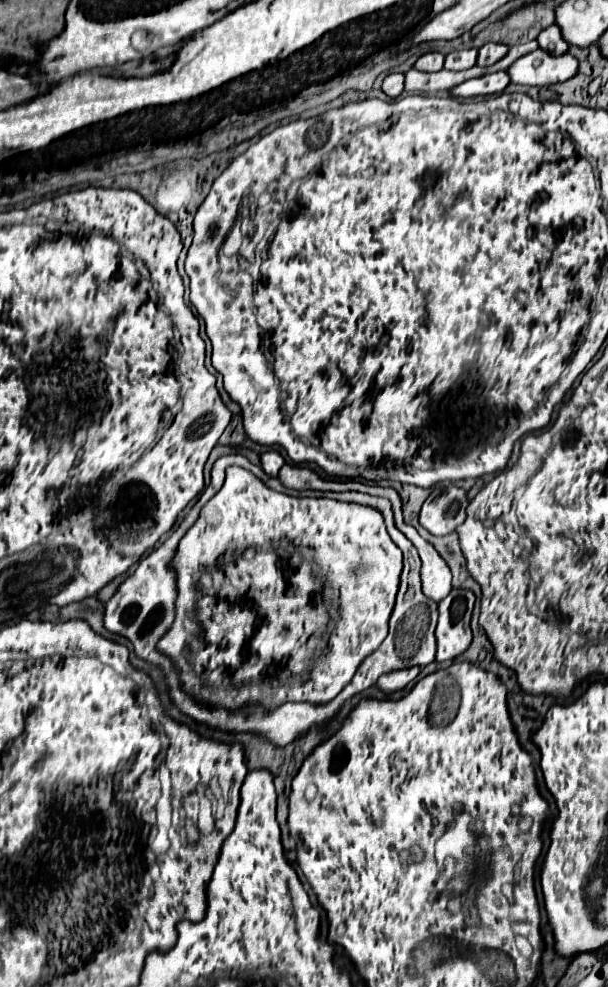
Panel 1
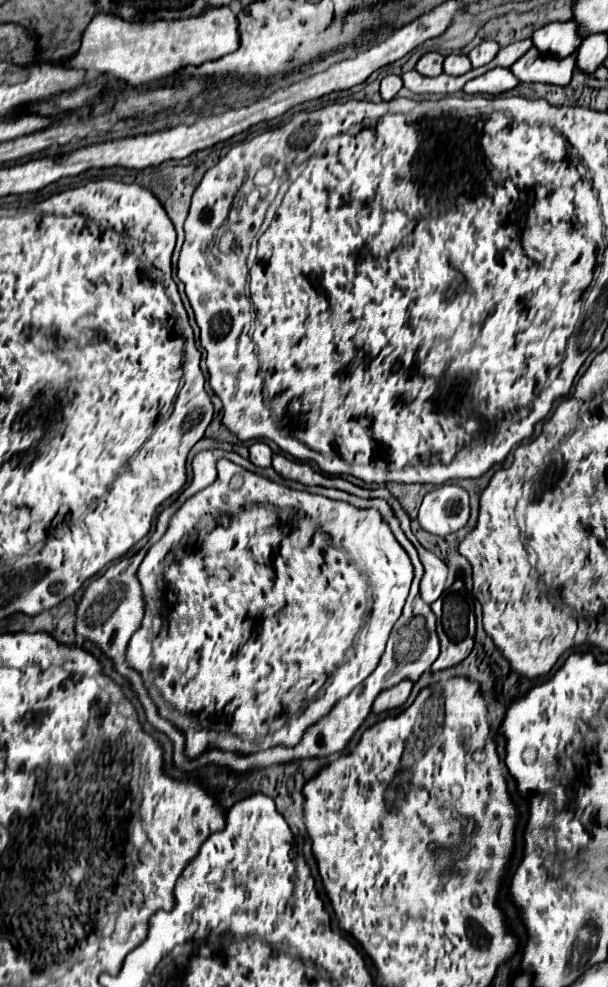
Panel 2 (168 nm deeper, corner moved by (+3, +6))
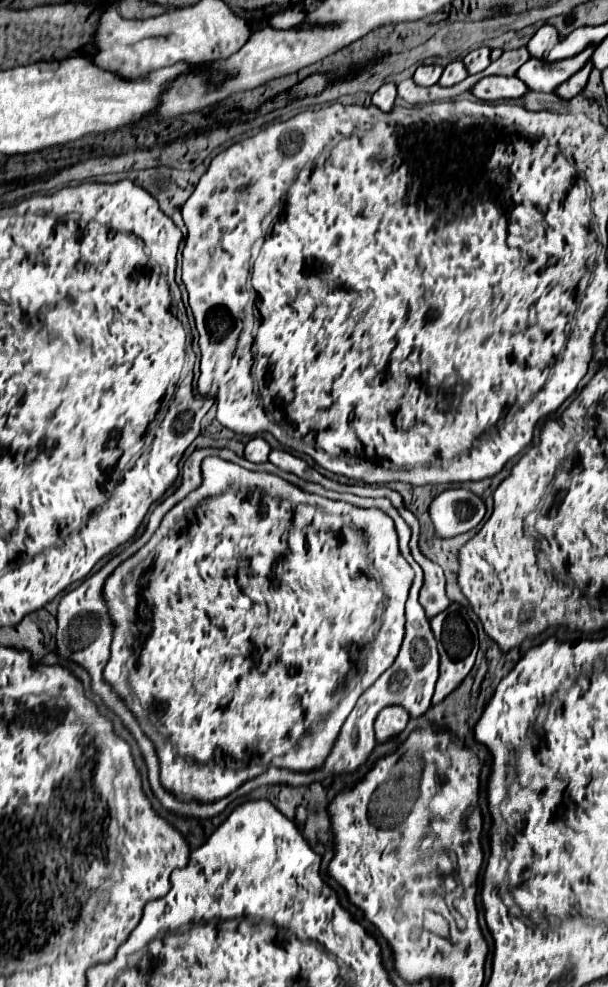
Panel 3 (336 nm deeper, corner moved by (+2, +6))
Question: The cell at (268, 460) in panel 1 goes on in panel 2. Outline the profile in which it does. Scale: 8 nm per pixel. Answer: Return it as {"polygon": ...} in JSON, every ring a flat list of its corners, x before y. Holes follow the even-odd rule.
{"polygon":[[256,441,254,445,250,445,250,461,256,467,268,467,272,463,272,449,266,443]]}

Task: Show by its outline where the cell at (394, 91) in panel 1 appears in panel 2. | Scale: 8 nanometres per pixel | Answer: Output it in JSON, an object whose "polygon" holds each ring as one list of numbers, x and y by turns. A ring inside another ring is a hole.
{"polygon":[[386,75,380,83,380,95,384,101,394,99,400,89,402,89,402,79,398,75]]}

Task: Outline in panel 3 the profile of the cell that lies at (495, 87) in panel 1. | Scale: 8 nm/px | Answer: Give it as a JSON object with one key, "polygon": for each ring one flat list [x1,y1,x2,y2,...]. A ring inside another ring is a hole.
{"polygon":[[501,75,483,77,471,89,471,93,477,99,483,99,483,101,517,99,517,97,525,95,525,91,527,91,527,87,525,87,525,83,521,83,521,79,517,79,517,77,501,77]]}

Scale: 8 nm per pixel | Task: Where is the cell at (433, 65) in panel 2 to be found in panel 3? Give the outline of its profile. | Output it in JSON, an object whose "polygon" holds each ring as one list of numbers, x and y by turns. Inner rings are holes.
{"polygon":[[419,65,413,79,417,85,435,85,443,73,441,65]]}

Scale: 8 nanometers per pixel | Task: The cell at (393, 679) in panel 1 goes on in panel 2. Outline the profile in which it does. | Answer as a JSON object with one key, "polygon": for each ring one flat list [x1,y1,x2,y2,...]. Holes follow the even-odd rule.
{"polygon":[[402,681,402,683,398,683,396,687,382,691,382,693,378,695,378,699,374,701,374,709,372,709,372,711,374,711,374,713,384,713,384,711,402,707,402,705,408,701,410,691,412,691,412,683,408,683,408,681]]}

